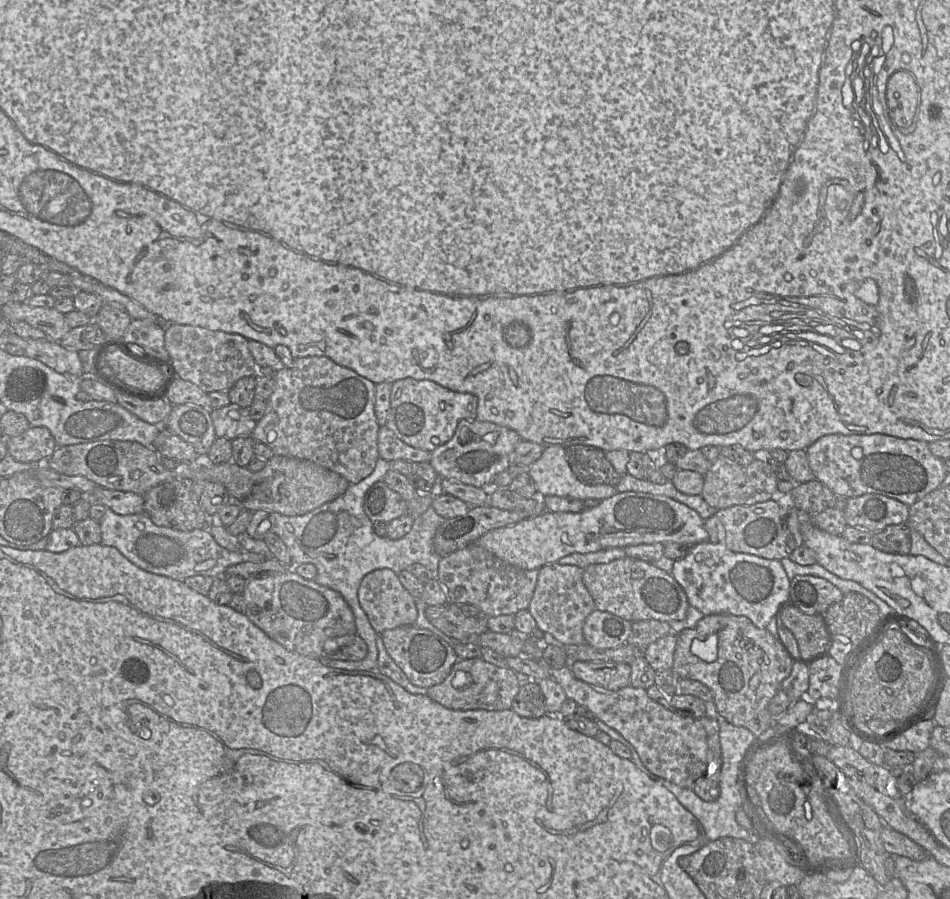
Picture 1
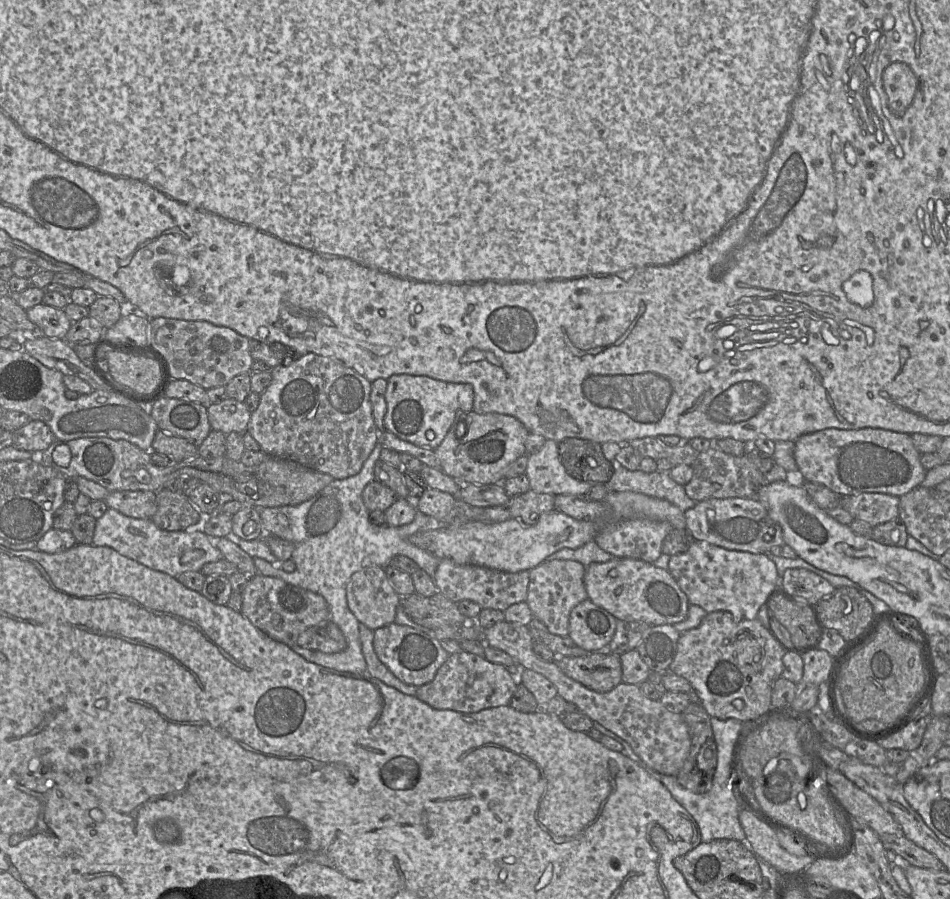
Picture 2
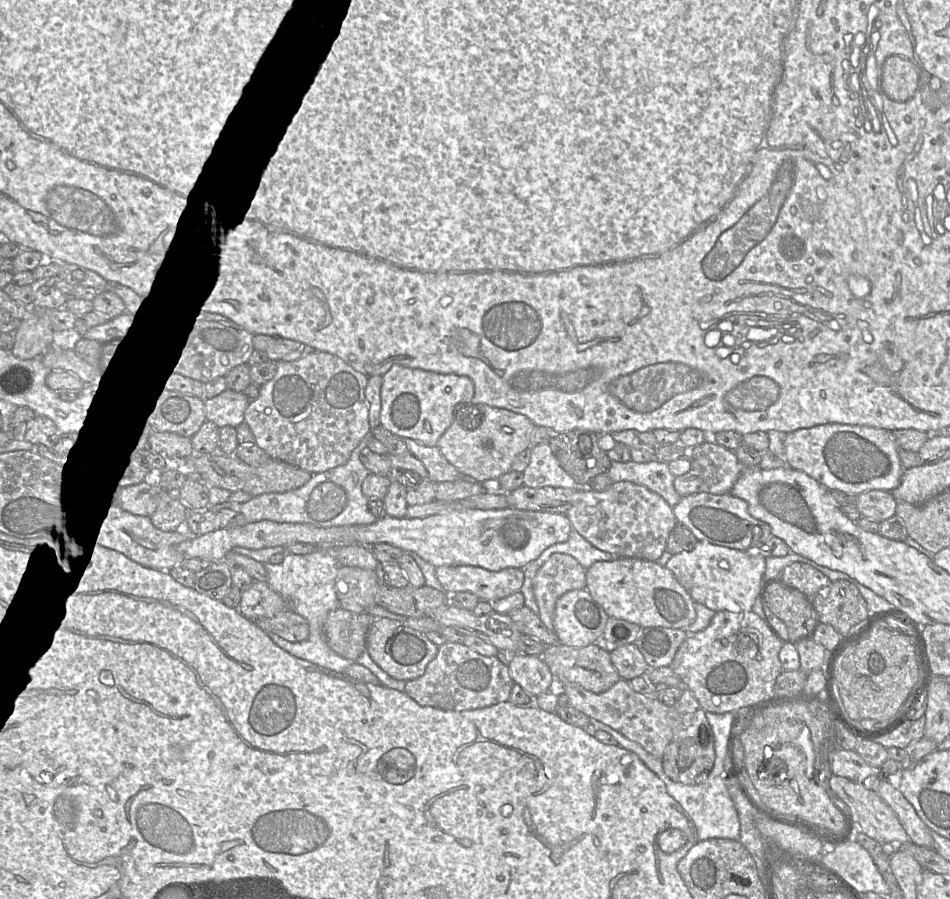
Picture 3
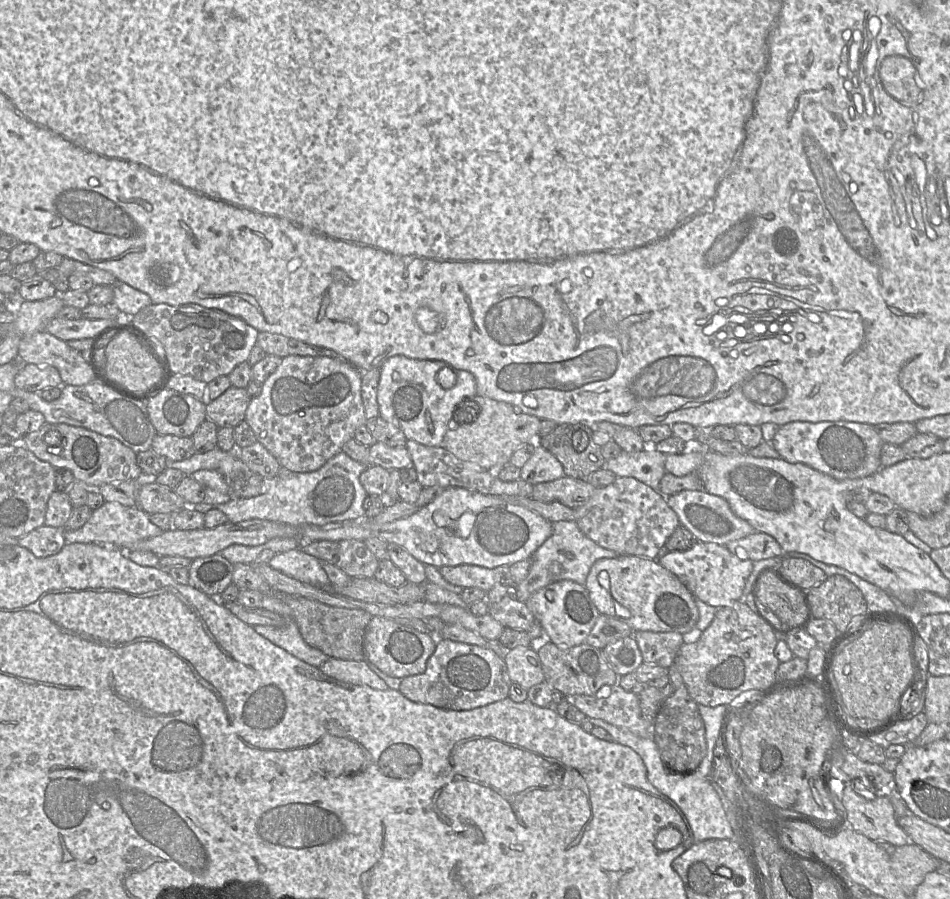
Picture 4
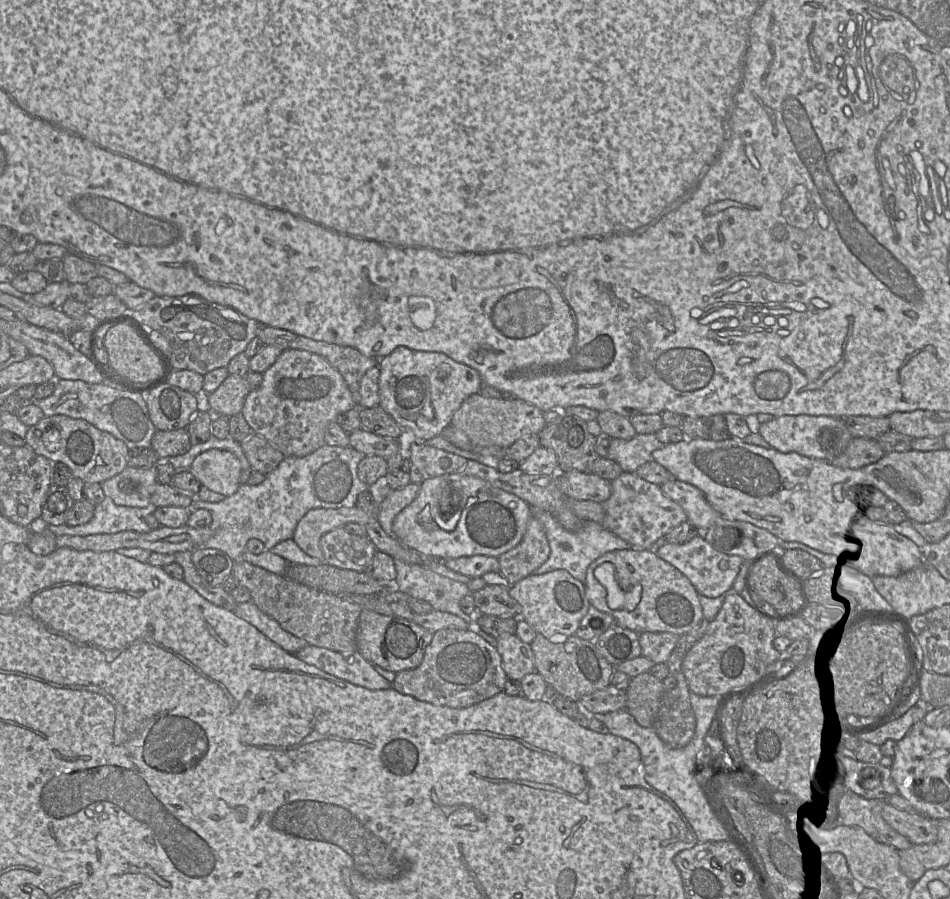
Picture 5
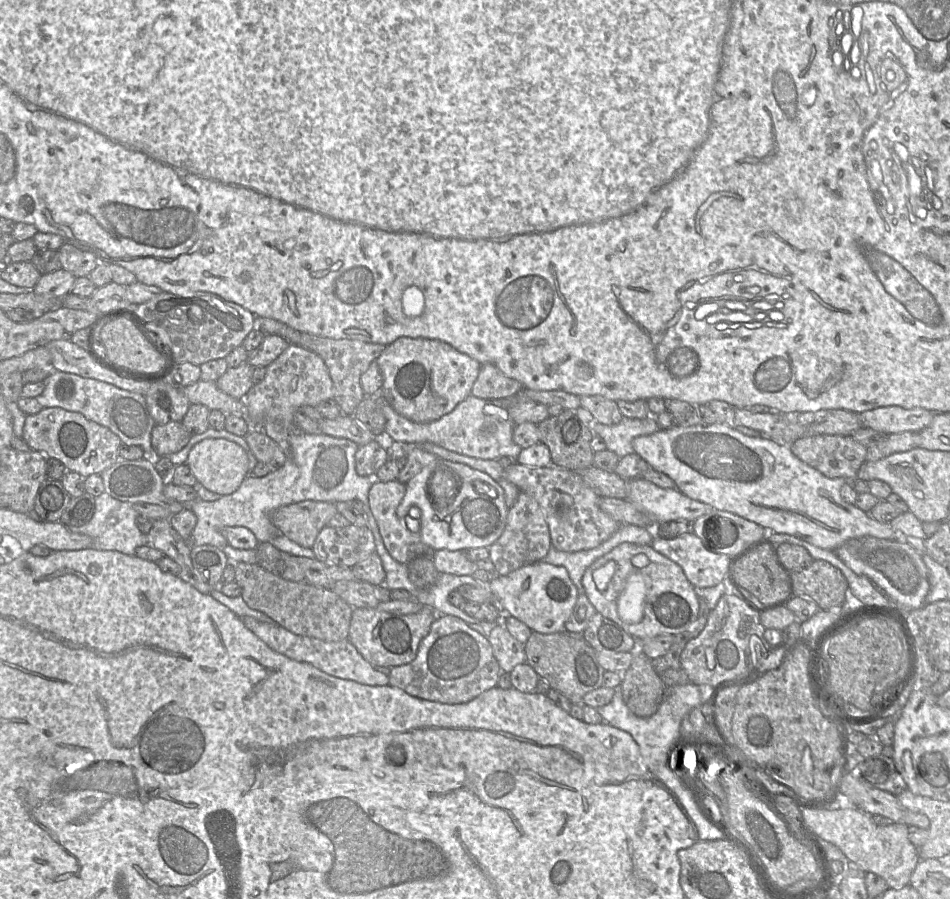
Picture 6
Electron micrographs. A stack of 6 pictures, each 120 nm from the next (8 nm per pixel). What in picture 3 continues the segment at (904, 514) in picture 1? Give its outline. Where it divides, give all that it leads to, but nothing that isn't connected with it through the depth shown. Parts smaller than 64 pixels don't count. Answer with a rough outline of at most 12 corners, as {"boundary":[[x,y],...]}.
{"boundary":[[891,491],[859,494],[861,517],[881,523],[896,514]]}

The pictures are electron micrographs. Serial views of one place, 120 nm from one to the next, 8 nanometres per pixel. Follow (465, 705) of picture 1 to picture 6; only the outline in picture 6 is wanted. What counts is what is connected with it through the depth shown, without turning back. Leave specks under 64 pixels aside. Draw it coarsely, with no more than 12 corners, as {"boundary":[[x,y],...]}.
{"boundary":[[436,614],[389,685],[465,703],[497,685],[488,639]]}

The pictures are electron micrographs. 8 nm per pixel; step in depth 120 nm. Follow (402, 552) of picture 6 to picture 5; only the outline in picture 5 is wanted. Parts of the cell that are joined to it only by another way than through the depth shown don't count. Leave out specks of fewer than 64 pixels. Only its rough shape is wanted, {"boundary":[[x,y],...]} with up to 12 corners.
{"boundary":[[421,484],[391,490],[376,519],[393,536],[394,518],[418,495]]}

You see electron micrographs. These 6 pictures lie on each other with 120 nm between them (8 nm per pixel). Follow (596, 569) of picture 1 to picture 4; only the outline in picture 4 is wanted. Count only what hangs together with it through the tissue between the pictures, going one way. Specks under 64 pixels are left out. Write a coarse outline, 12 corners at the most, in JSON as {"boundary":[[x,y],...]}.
{"boundary":[[601,558],[585,588],[633,632],[693,633],[693,594],[657,559]]}

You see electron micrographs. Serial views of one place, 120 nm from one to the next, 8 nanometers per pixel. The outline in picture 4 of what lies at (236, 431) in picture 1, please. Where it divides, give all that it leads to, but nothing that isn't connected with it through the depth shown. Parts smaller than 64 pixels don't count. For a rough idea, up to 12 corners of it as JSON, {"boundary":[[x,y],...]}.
{"boundary":[[231,385],[206,401],[206,416],[219,428],[245,420],[251,397]]}

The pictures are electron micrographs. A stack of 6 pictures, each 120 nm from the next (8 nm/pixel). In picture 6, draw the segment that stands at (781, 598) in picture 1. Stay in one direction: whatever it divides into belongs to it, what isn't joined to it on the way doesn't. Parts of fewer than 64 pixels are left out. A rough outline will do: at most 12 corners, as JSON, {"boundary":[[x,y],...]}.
{"boundary":[[694,533],[654,536],[653,549],[678,564],[696,588],[732,575],[732,558]]}

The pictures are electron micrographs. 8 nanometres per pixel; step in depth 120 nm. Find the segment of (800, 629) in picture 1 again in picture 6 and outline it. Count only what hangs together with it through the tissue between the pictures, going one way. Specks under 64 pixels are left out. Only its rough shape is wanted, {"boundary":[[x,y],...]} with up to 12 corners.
{"boundary":[[767,544],[732,558],[738,585],[767,609],[793,597],[790,573]]}

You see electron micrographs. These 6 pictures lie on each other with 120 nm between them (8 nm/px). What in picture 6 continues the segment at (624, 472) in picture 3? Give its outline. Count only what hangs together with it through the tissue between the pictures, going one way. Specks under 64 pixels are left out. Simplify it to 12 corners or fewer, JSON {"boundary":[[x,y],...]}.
{"boundary":[[653,416],[590,429],[606,449],[622,458],[634,453],[632,441],[659,430]]}

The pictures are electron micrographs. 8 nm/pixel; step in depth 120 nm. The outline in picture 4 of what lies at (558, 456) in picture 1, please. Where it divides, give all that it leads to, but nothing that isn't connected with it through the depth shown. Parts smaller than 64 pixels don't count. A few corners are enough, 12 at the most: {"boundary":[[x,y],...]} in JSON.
{"boundary":[[538,443],[520,472],[532,485],[564,476],[562,464]]}

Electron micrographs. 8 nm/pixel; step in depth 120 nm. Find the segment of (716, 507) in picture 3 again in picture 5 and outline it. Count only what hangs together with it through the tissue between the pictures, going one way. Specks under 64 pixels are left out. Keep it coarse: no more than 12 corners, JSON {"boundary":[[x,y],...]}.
{"boundary":[[680,480],[660,486],[687,522],[707,530],[721,516],[701,490]]}

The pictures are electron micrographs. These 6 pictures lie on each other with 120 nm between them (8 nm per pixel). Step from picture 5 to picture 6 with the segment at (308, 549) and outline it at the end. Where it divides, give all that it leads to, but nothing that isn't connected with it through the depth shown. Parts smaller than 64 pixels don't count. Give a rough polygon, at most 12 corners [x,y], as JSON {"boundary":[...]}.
{"boundary":[[304,500],[277,508],[271,521],[312,548],[338,513],[333,502]]}

